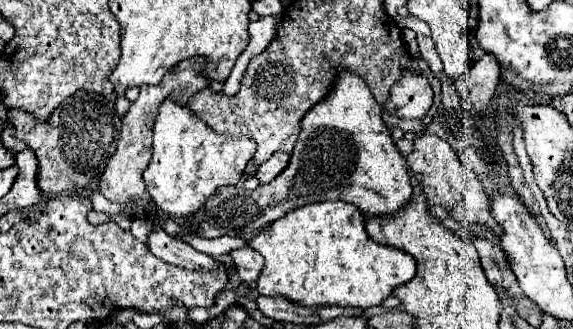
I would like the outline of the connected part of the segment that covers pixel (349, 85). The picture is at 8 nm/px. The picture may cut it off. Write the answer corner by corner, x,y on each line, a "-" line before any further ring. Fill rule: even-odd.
337,68
337,76
331,84
331,90
327,96
321,98
301,120
301,132
297,138
297,144
293,148
291,160
287,168
269,184
261,184
255,190
247,190
243,184
237,184
233,188
219,188
201,208
201,212
195,212
187,218
187,224
183,230
193,236
201,238
219,238
219,236
241,236
245,230
245,236
257,234
267,224
279,220
287,212
301,208
309,202
325,202
325,200
343,200
355,204
365,216
389,216
397,212
403,204
411,200
413,184
409,178
409,166
407,160
397,150
391,130
385,128
385,122
381,118
381,106
375,102
369,86
347,68

